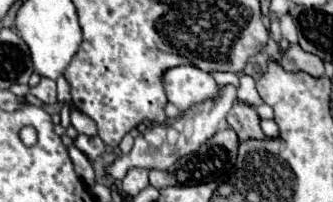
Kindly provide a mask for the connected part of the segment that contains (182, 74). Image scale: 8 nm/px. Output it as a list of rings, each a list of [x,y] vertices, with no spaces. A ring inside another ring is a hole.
[[[193,65],[167,69],[163,75],[163,83],[169,103],[177,105],[179,111],[187,111],[193,105],[219,97],[219,87],[215,79],[209,73],[201,73],[201,69]]]

